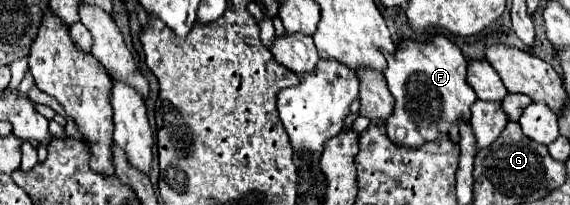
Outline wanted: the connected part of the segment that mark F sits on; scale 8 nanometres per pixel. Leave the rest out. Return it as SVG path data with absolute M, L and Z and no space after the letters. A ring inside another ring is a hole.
M434 35L426 43L400 43L396 55L388 55L386 59L388 67L384 77L396 99L394 113L386 121L386 131L394 145L418 149L440 135L448 135L452 125L470 123L470 105L476 101L476 93L466 81L468 61L458 45L444 35ZM410 89L416 91L410 95Z

